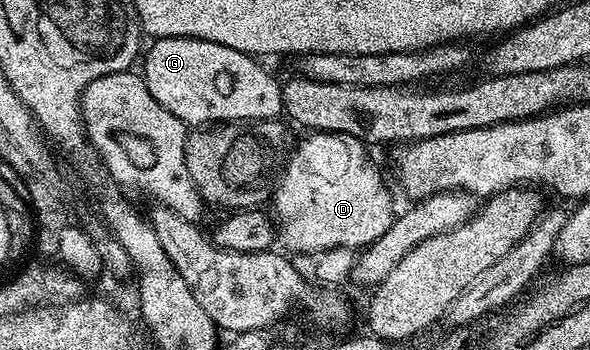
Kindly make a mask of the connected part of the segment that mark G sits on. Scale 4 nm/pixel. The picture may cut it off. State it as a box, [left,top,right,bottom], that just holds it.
[143,37,282,125]

